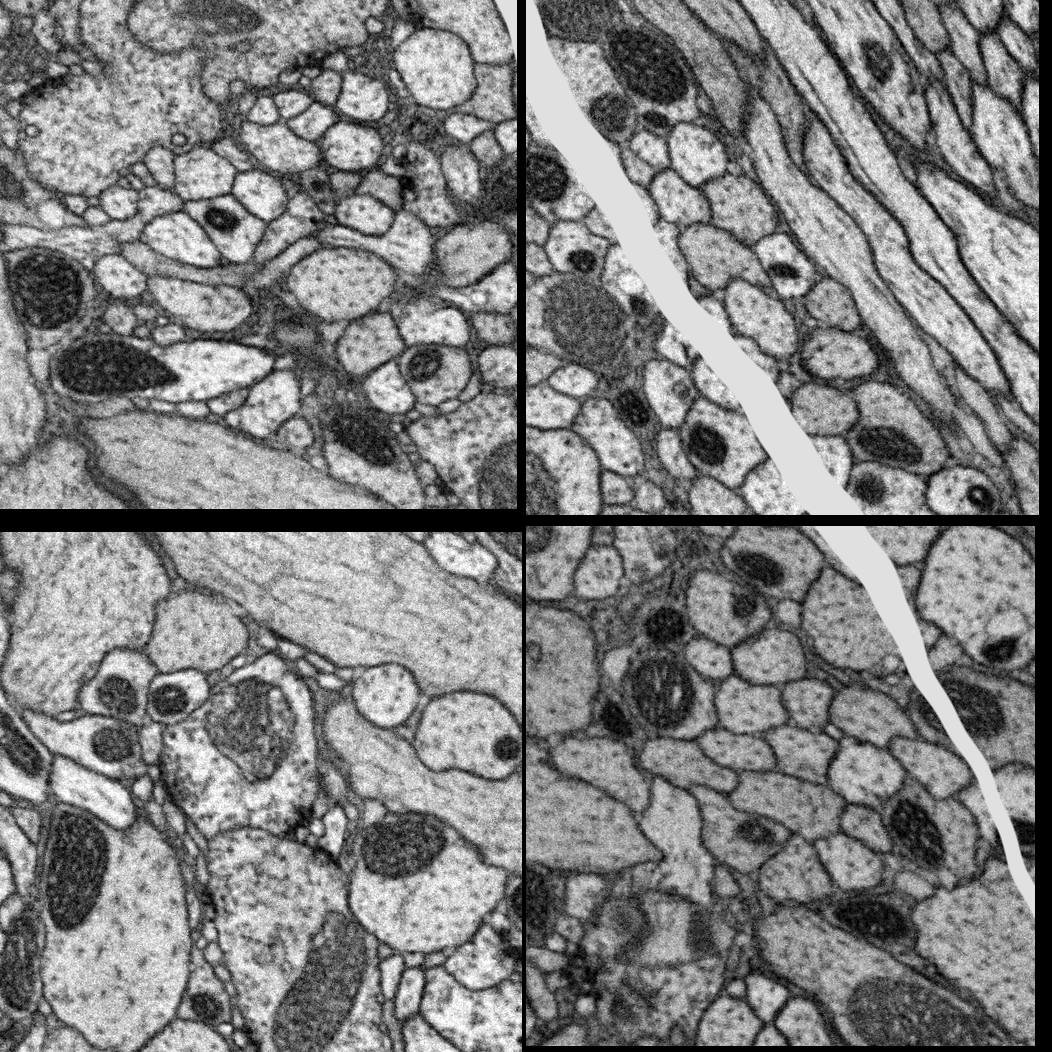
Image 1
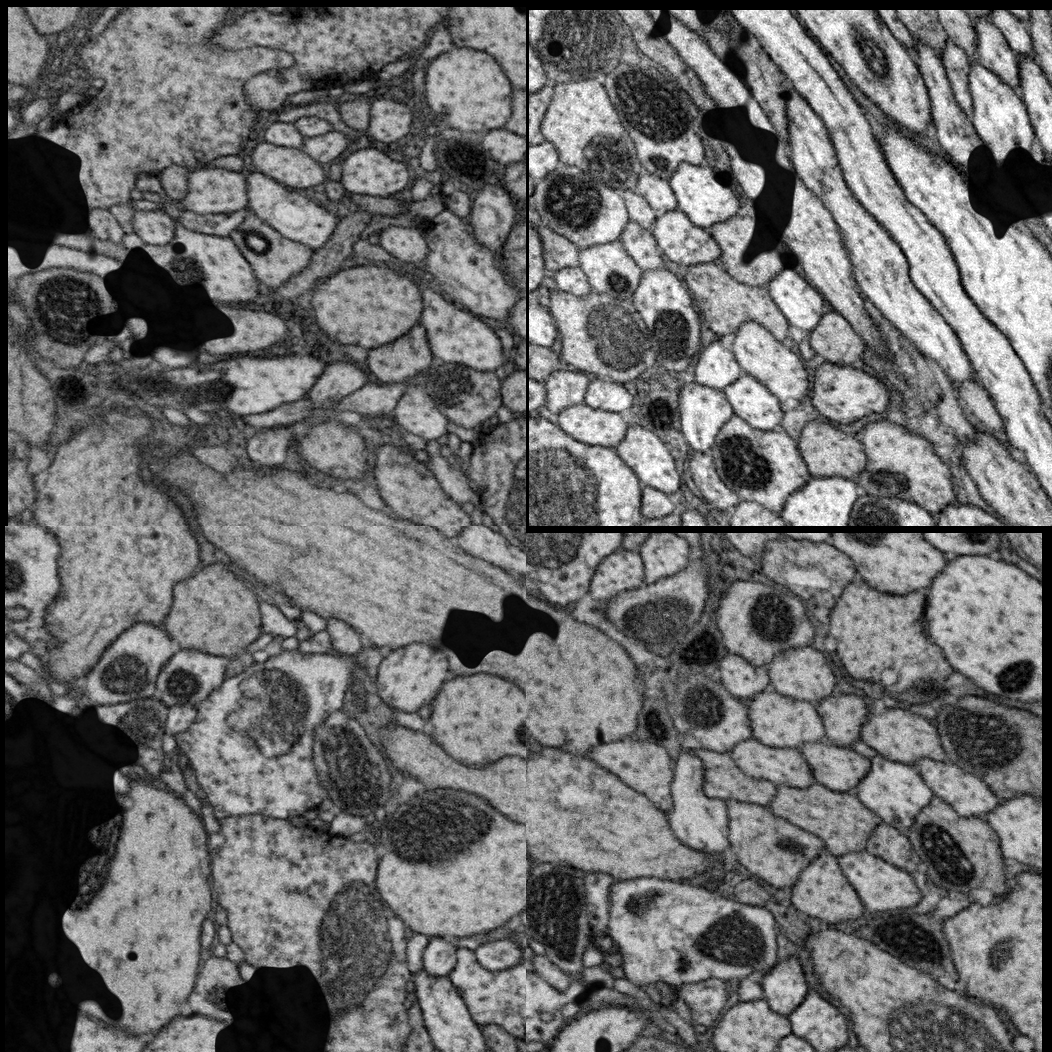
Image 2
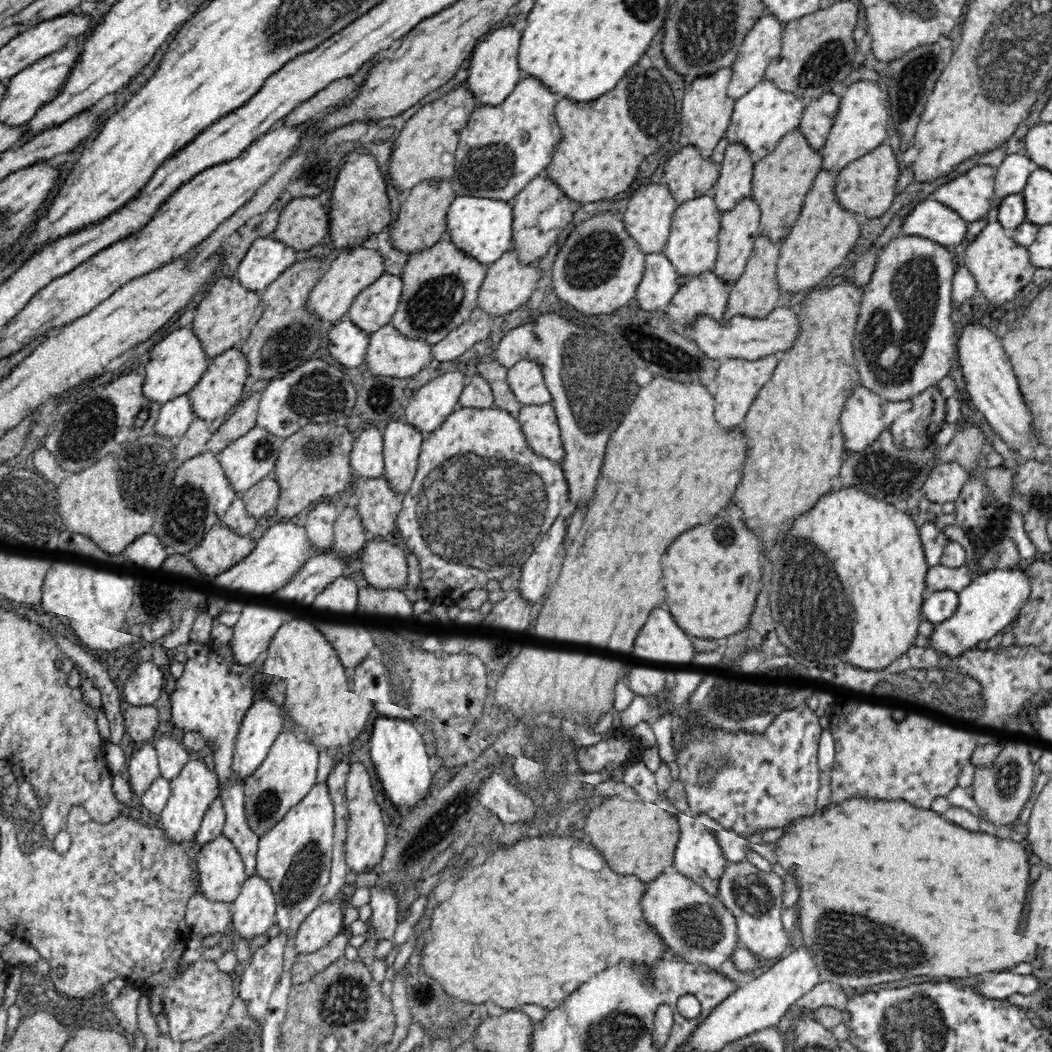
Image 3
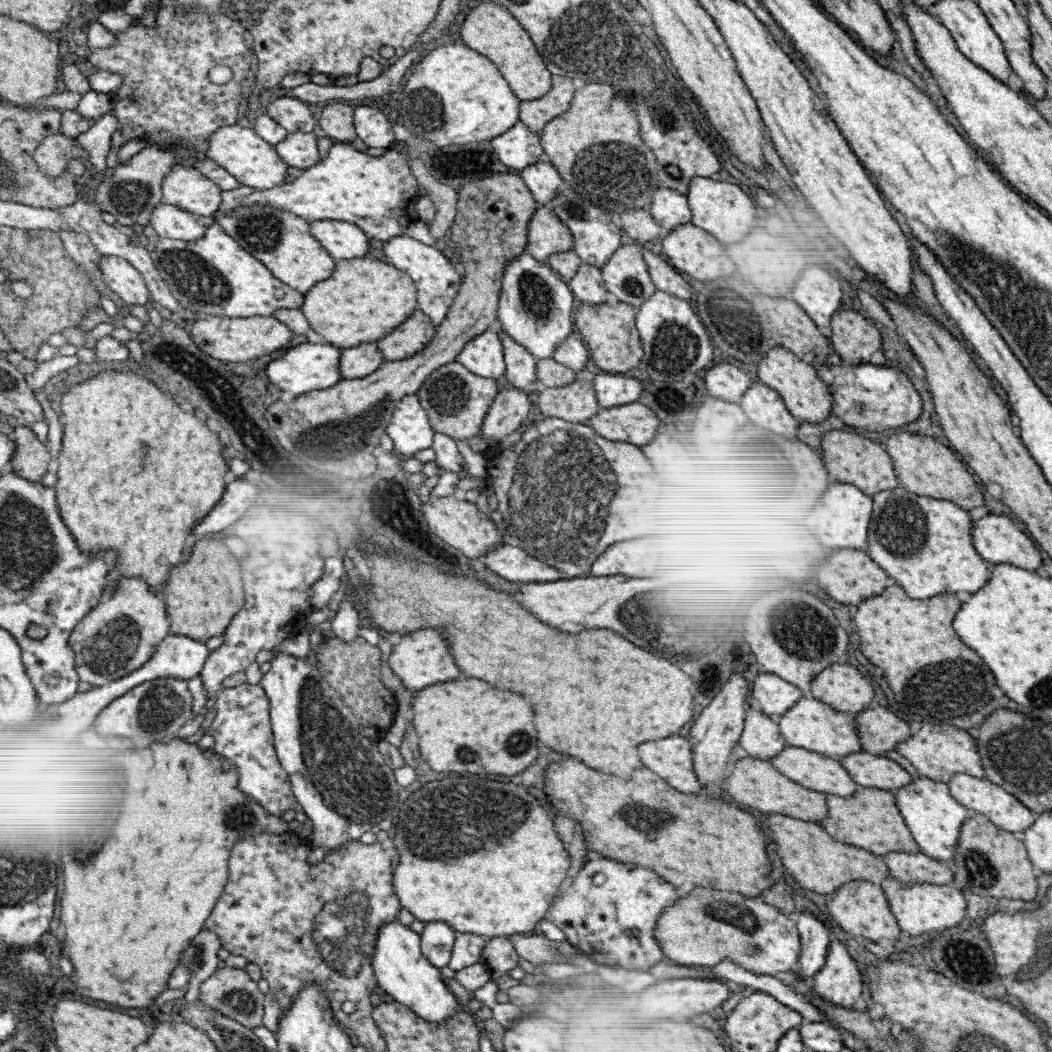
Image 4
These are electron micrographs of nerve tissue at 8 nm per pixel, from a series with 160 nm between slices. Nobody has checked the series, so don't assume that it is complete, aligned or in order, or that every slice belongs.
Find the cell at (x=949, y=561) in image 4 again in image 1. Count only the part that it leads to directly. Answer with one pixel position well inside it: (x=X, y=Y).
(x=890, y=507)

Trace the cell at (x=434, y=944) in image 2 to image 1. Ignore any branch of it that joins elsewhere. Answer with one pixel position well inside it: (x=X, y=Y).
(x=408, y=1000)

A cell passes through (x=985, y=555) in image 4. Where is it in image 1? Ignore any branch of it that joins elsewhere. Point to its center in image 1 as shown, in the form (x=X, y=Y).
(x=960, y=492)

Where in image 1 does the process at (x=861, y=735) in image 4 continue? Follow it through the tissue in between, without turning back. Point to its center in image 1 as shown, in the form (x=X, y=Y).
(x=807, y=700)

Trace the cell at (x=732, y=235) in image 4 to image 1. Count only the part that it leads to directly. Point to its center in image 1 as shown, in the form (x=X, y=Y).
(x=695, y=155)

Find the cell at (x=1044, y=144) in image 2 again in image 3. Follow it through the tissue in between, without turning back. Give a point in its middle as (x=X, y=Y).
(x=35, y=43)

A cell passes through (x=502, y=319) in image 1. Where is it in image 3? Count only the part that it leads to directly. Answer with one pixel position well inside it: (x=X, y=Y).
(x=350, y=535)

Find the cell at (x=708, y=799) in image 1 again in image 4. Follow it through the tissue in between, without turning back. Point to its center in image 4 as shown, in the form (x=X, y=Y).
(x=818, y=863)

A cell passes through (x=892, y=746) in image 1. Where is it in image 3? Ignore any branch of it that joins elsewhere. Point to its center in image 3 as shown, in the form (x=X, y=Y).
(x=762, y=45)

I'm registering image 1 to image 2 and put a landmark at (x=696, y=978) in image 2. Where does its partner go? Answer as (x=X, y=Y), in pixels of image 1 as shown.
(x=673, y=974)

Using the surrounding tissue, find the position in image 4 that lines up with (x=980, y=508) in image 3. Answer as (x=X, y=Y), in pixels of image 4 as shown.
(x=525, y=994)

